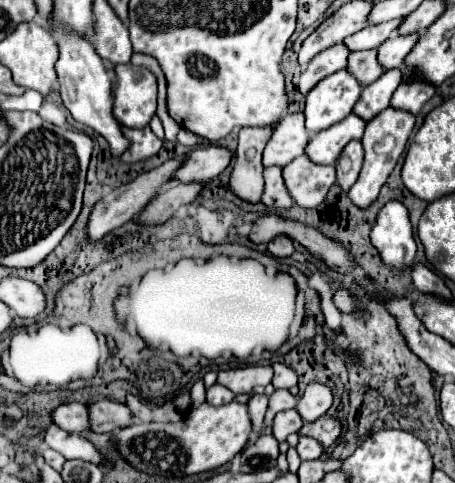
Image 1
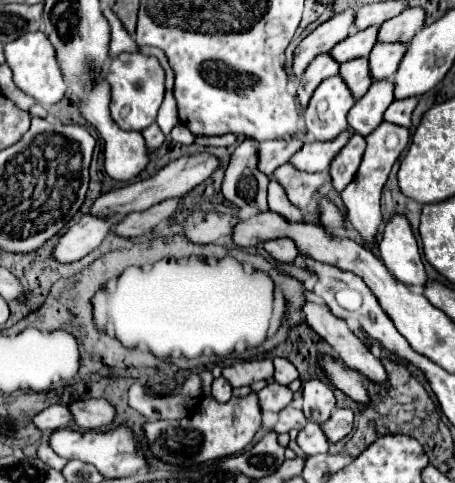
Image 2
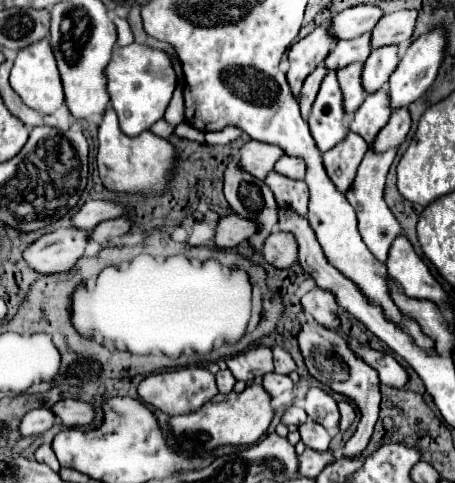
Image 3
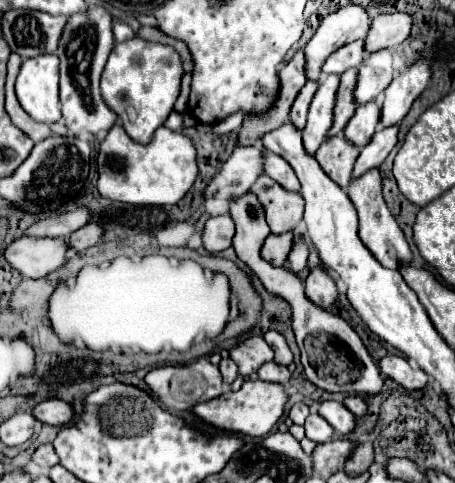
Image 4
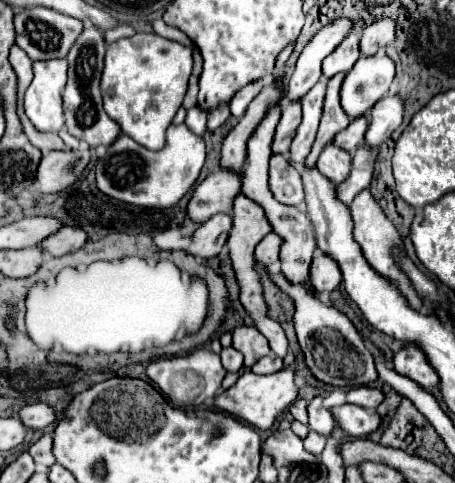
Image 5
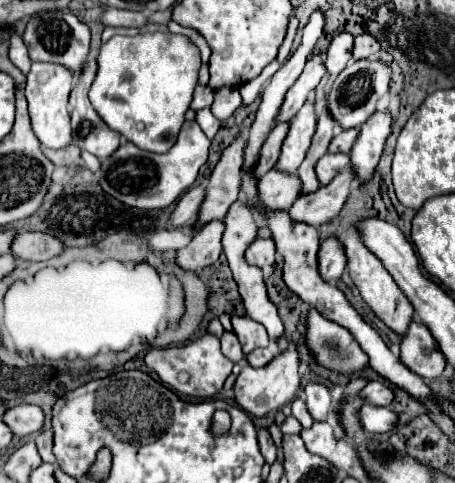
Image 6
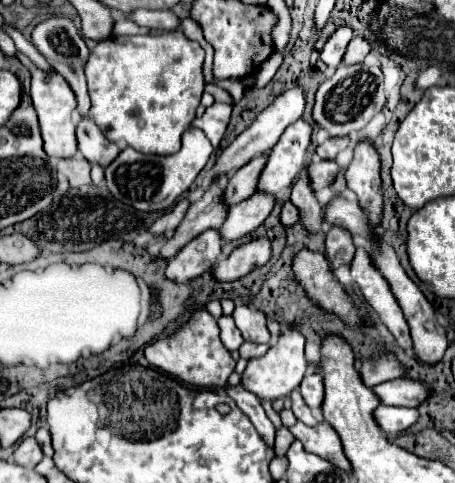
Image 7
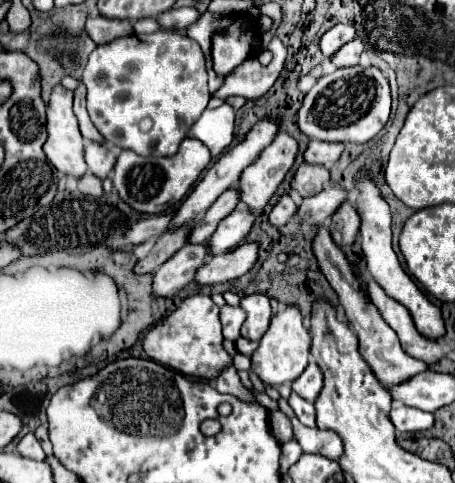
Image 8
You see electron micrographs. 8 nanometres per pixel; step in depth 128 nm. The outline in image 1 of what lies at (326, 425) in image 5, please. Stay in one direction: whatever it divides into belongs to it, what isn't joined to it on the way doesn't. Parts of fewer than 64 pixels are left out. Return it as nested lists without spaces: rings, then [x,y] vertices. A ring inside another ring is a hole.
[[[300,436],[300,442],[298,442],[296,450],[298,450],[300,460],[316,460],[316,458],[320,458],[322,452],[324,452],[324,448],[322,448],[316,440],[312,440],[312,438],[308,438],[308,436]]]

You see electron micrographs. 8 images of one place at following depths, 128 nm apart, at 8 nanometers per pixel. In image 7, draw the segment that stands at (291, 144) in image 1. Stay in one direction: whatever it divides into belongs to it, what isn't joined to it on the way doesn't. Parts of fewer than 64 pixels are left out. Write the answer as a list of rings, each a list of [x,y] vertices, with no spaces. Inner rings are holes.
[[[186,198],[180,200],[170,212],[162,214],[162,216],[150,226],[150,232],[152,232],[152,234],[164,234],[164,232],[170,234],[170,232],[174,232],[174,230],[178,228],[178,224],[184,220],[188,208],[190,208],[190,202],[188,202]]]

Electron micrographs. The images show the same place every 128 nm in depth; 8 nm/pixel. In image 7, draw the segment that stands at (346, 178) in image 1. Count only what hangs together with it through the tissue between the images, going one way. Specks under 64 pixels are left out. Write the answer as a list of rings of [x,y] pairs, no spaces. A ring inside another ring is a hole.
[[[314,158],[308,166],[308,174],[312,178],[312,188],[318,192],[326,186],[332,184],[332,180],[338,176],[338,162],[336,160],[322,160],[322,158]]]

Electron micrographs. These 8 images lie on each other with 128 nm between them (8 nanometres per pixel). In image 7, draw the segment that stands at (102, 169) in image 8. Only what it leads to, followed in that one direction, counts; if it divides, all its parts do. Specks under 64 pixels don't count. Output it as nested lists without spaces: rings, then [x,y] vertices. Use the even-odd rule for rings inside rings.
[[[82,116],[78,120],[76,138],[78,138],[78,150],[88,162],[108,166],[120,154],[120,148],[114,142],[106,140],[102,130],[92,122],[90,116]]]

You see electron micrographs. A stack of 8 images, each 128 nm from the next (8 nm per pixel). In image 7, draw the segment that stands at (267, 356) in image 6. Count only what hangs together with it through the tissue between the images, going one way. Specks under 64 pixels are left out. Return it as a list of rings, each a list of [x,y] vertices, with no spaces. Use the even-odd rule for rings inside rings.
[[[244,342],[244,344],[240,346],[238,354],[240,354],[240,358],[244,358],[244,360],[252,360],[252,358],[264,356],[264,352],[268,352],[268,348],[270,348],[270,344],[248,344],[248,342]]]

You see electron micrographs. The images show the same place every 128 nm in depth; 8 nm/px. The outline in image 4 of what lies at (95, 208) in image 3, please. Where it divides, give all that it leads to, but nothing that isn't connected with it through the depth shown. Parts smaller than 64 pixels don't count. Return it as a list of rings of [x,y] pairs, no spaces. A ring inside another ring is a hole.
[[[78,206],[72,212],[42,220],[38,224],[32,224],[26,234],[30,236],[52,236],[52,238],[66,238],[84,224],[88,224],[92,218],[92,212],[88,212],[86,206]]]

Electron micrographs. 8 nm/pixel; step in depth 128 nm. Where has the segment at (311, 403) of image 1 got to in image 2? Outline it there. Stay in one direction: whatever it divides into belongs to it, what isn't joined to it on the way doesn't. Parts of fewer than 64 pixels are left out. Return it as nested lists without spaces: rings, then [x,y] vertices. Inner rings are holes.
[[[308,380],[302,386],[302,392],[304,392],[306,420],[316,422],[316,424],[322,424],[324,420],[328,420],[336,406],[336,398],[334,398],[330,386],[324,384],[322,380]]]

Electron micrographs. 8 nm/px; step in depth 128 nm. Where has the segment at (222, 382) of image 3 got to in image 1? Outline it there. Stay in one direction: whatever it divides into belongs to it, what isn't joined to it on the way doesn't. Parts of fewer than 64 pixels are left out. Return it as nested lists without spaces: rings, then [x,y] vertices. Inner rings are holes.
[[[214,384],[212,388],[208,388],[206,392],[206,402],[212,404],[212,406],[222,406],[222,404],[228,404],[234,400],[234,394],[228,392],[228,388],[220,386],[220,384]]]

